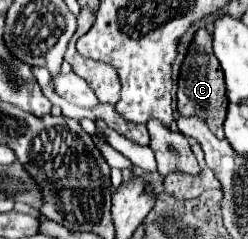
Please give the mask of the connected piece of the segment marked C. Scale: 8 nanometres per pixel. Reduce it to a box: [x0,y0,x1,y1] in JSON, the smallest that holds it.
[178,29,228,137]

